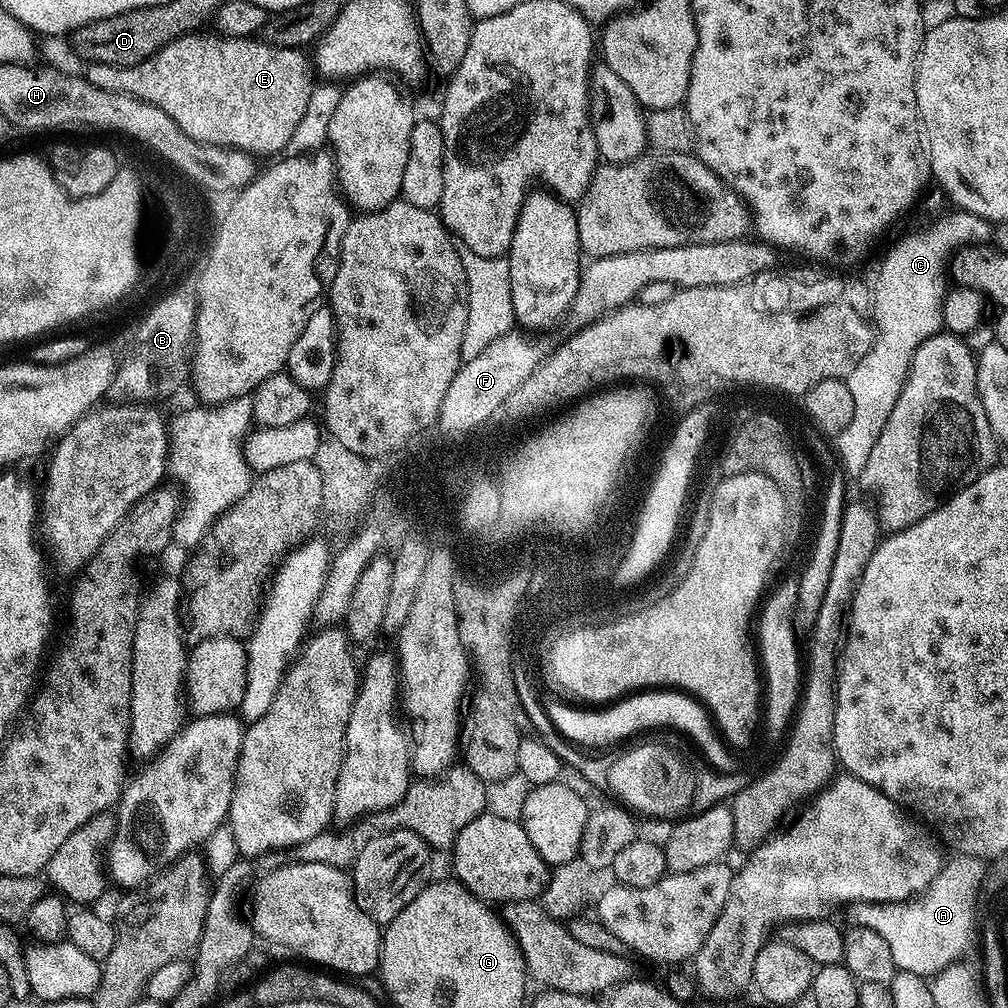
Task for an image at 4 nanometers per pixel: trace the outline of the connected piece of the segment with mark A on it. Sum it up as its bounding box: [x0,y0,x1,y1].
[855,859,980,978]

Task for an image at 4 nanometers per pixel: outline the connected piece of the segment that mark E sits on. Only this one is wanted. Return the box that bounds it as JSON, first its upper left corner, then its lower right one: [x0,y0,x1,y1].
[82,34,314,158]

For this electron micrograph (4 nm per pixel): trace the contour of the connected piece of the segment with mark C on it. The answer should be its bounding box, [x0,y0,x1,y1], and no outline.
[834,209,991,474]

